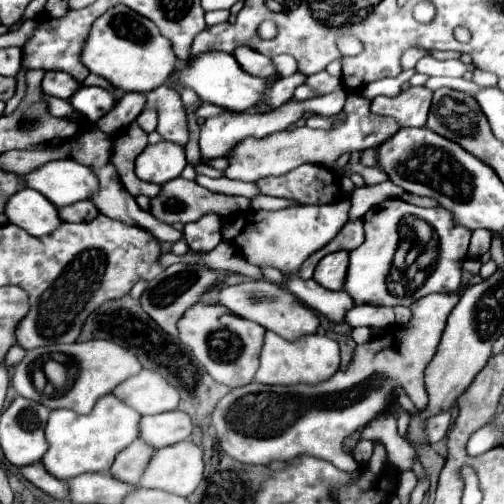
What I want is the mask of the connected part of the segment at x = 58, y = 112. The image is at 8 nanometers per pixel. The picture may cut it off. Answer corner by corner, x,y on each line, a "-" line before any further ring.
42,94
42,96
44,96
44,100
46,100
46,104
48,104
48,112
50,112
52,116
64,118
64,116
68,116
74,110
74,108
70,106
70,102
68,102
68,100
52,98
52,96
48,96
48,94

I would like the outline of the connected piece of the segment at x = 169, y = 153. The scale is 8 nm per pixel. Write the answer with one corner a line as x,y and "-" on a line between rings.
170,140
148,144
136,158
136,174
146,182
164,184
182,174
186,166
184,146

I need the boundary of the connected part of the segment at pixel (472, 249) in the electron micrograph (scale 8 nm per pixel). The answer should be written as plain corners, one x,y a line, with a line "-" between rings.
474,230
468,246
468,258
480,258
490,250
490,240
492,232
490,230

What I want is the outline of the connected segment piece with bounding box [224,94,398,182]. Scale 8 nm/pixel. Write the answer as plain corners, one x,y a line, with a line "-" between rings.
360,94
348,96
344,112
348,114
346,122
342,126
328,130
328,132
326,130
312,130
312,128
304,126
304,128
296,128
296,130
274,132
274,134
268,134
264,138
248,136
248,138
240,140
228,154
230,164
224,170
224,174
228,178
236,178
236,180
244,180
244,182
256,182
256,180
266,178
266,176
278,176
278,174
290,172
292,168
306,164
306,162
332,168
334,160
340,154
352,152
352,150
374,148
380,142
384,142
384,138
390,138
398,130
398,124
394,118
372,114
370,112
370,100
366,100

